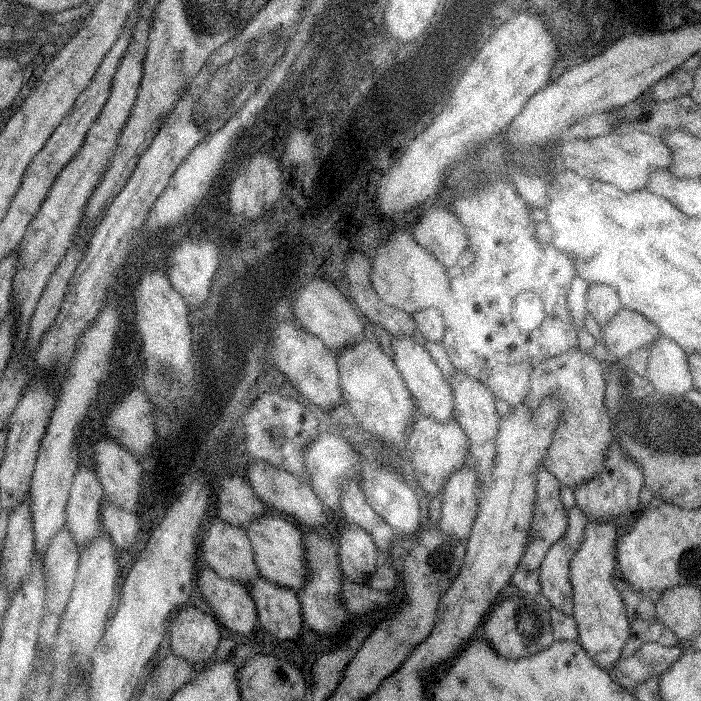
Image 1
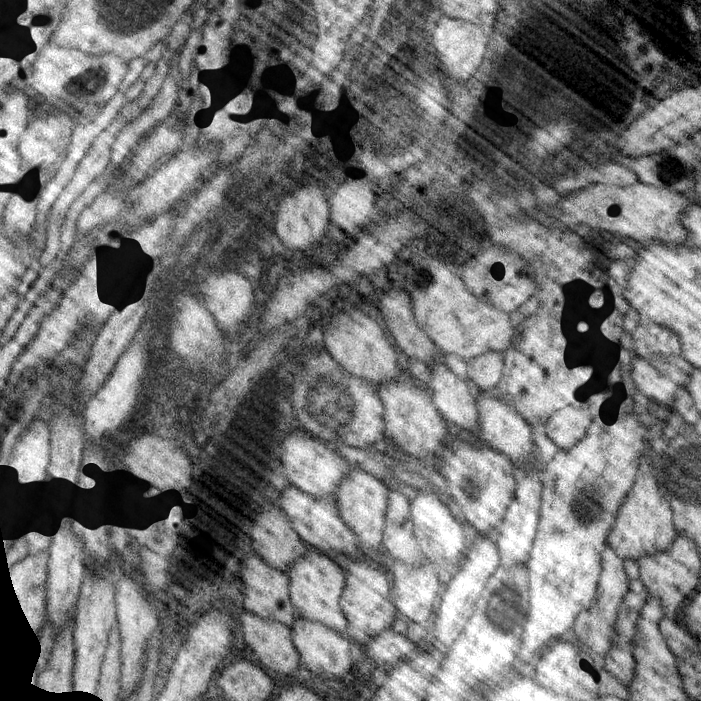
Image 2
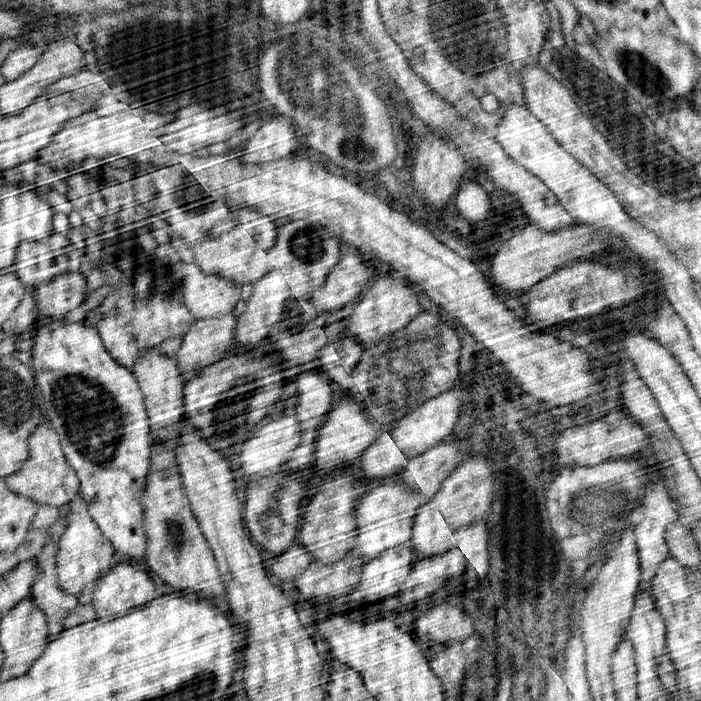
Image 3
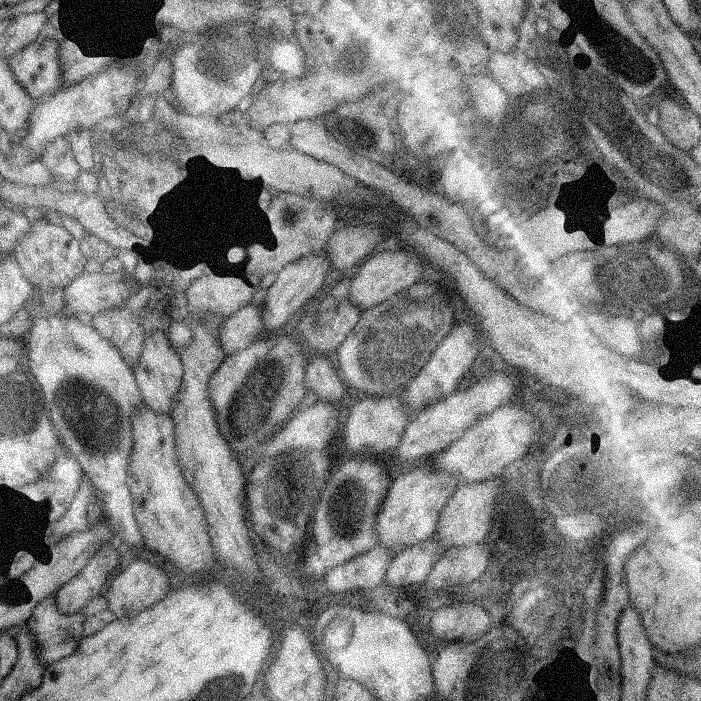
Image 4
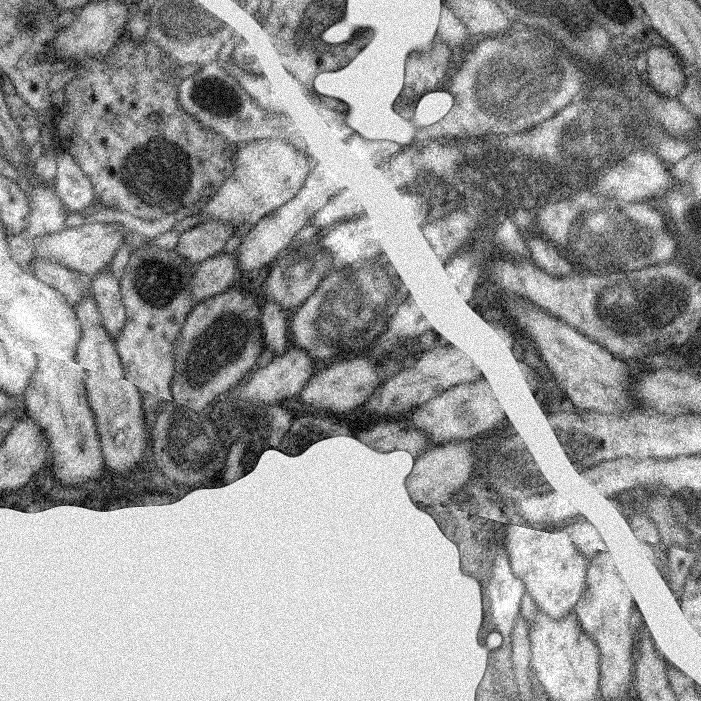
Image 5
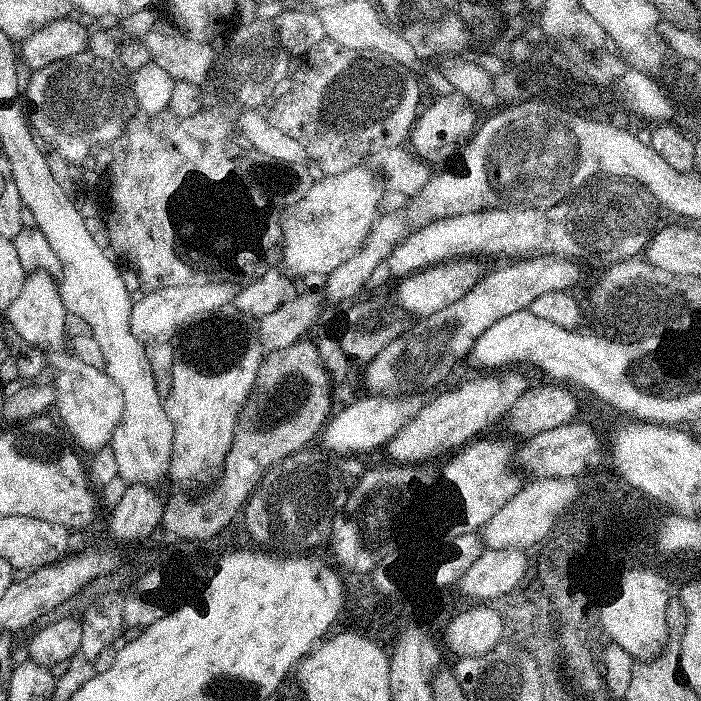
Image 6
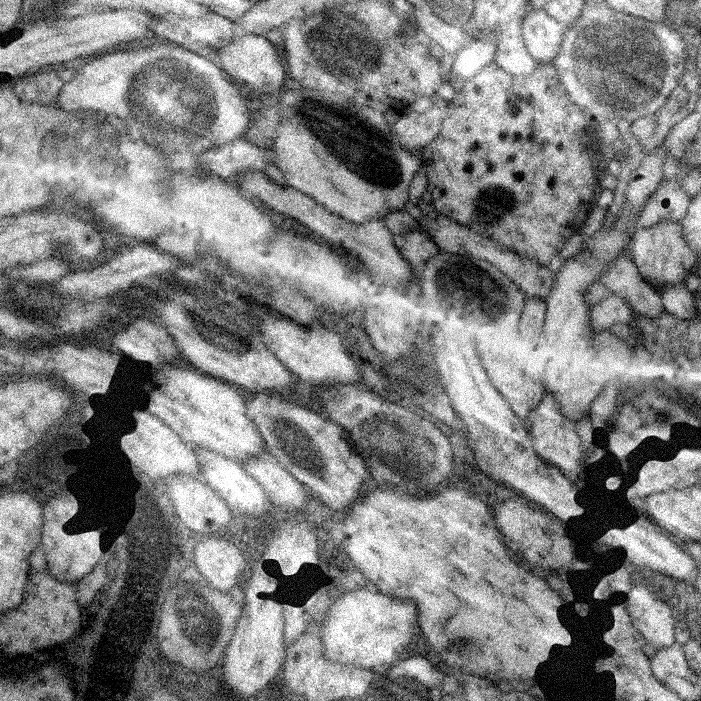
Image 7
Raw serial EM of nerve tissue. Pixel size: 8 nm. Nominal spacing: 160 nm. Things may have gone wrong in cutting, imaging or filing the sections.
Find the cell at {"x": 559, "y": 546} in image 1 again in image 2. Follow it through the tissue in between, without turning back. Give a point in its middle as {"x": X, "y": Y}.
{"x": 621, "y": 661}

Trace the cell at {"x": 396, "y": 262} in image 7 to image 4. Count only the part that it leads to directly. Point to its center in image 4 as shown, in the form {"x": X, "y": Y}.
{"x": 244, "y": 328}

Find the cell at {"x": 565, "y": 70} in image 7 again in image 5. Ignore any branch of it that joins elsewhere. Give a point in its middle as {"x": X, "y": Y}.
{"x": 17, "y": 24}

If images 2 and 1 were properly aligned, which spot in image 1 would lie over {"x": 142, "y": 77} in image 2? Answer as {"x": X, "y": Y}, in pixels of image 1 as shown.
{"x": 93, "y": 18}

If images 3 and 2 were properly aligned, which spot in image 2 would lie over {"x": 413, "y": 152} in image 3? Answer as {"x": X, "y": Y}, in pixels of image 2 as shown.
{"x": 324, "y": 171}

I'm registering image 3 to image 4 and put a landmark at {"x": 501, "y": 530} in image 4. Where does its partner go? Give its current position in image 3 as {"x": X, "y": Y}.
{"x": 517, "y": 552}

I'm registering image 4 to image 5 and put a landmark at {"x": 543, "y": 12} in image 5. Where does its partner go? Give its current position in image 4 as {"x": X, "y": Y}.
{"x": 557, "y": 63}

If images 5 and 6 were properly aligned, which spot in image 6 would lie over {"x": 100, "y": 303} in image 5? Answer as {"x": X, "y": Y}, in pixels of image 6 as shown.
{"x": 152, "y": 380}

